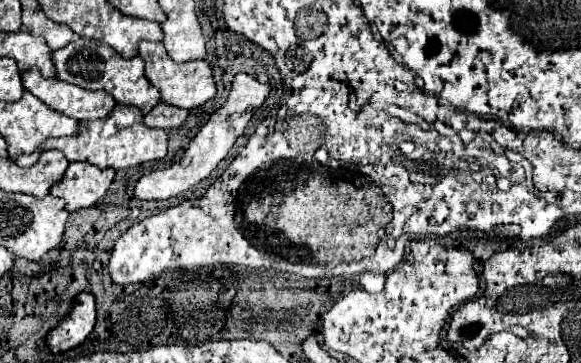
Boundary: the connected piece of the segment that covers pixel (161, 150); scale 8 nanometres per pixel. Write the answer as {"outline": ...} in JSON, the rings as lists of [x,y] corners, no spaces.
{"outline":[[[117,104],[109,118],[93,120],[93,122],[81,122],[79,134],[73,138],[51,138],[43,144],[43,150],[57,148],[65,154],[69,162],[87,162],[101,170],[113,168],[131,168],[141,162],[161,160],[167,156],[167,132],[161,128],[145,128],[141,110],[133,106]]]}

